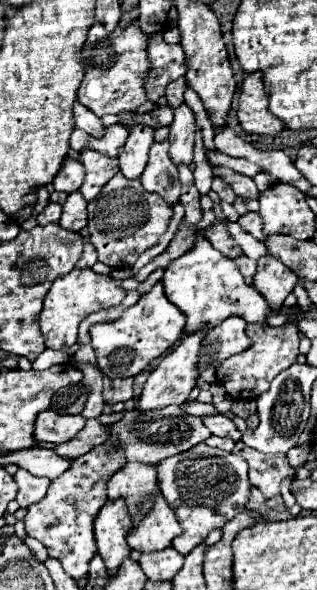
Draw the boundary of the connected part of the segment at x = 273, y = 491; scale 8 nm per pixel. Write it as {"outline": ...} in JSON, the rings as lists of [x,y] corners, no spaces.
{"outline":[[[237,442],[233,448],[233,454],[241,454],[249,462],[249,482],[251,486],[259,488],[267,500],[269,508],[285,510],[279,486],[285,476],[293,476],[295,470],[289,466],[287,458],[283,454],[263,454],[257,452],[243,442]]]}

